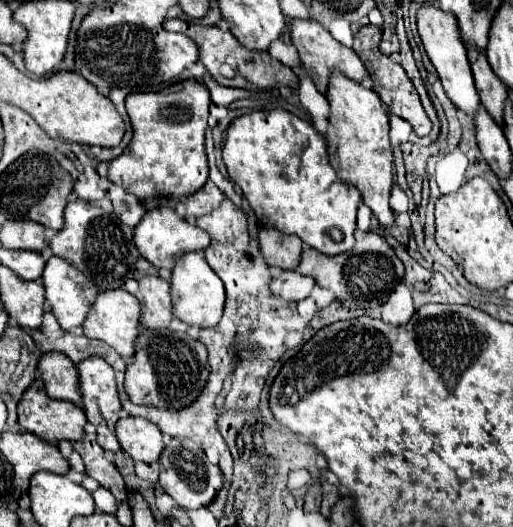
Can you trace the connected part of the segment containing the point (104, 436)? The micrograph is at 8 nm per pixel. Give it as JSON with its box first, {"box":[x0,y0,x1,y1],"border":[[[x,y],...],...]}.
{"box":[76,355,120,451],"border":[[[92,355],[84,361],[80,361],[76,365],[78,375],[80,375],[80,393],[82,393],[82,407],[86,411],[88,421],[96,427],[96,435],[98,435],[98,443],[102,449],[106,451],[116,451],[120,449],[120,443],[116,439],[114,433],[114,425],[120,419],[120,399],[118,399],[118,391],[116,391],[116,381],[114,381],[114,371],[112,367],[100,357],[100,355]]]}

